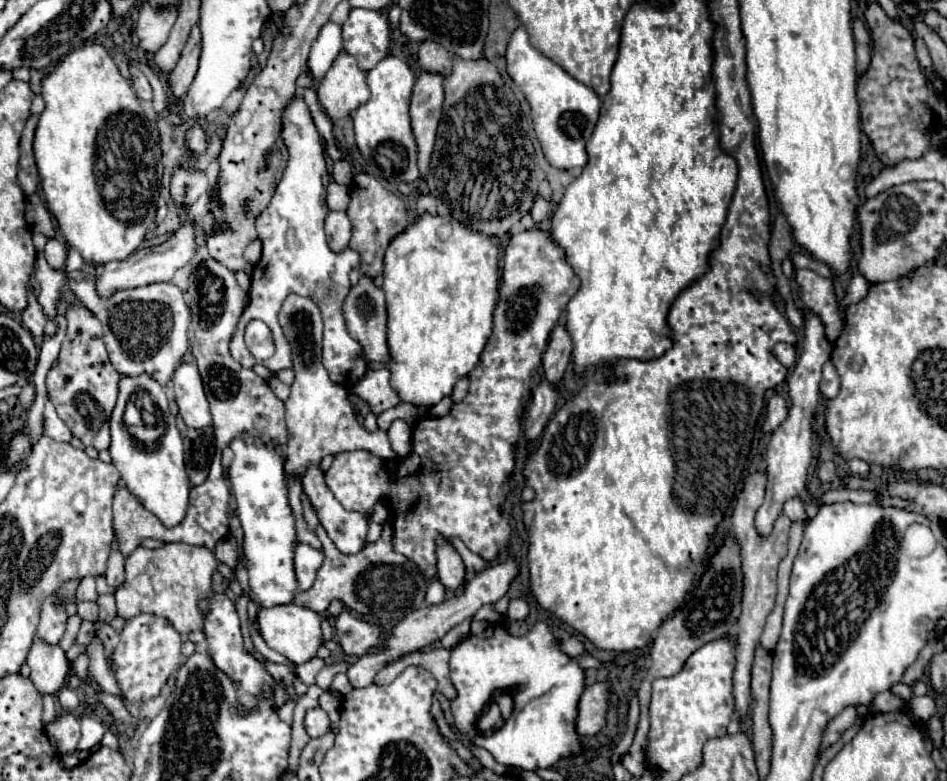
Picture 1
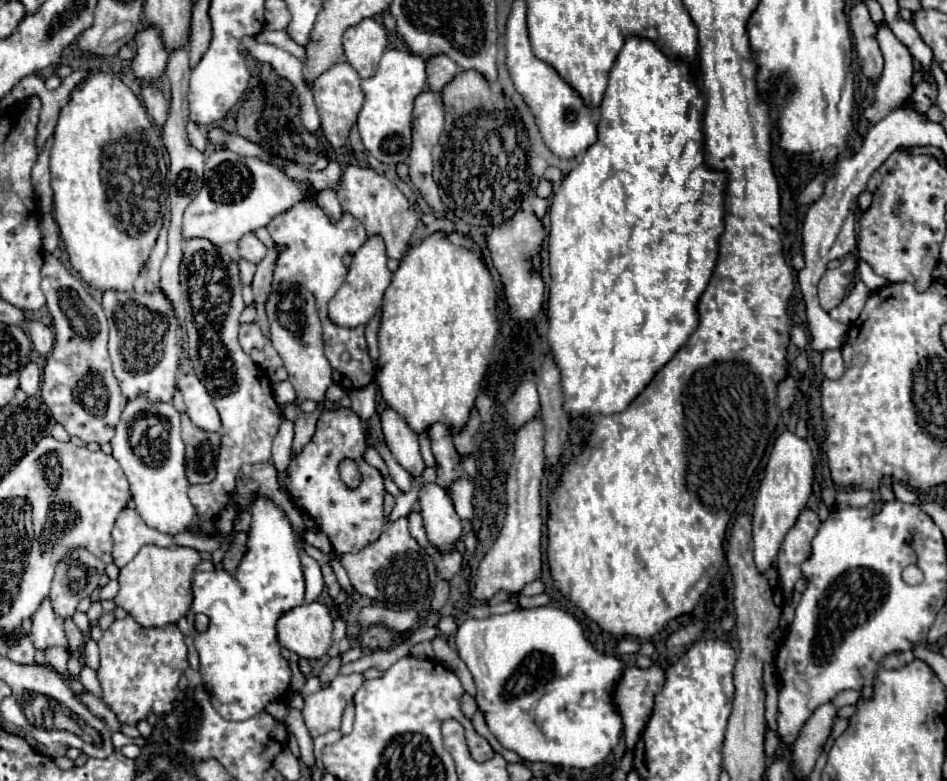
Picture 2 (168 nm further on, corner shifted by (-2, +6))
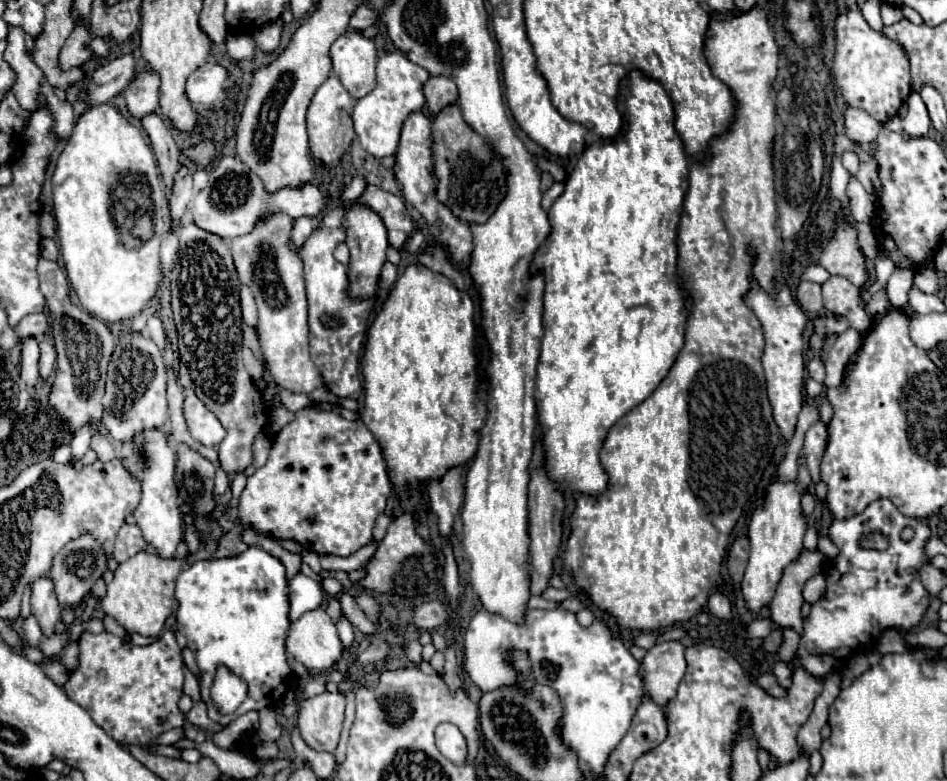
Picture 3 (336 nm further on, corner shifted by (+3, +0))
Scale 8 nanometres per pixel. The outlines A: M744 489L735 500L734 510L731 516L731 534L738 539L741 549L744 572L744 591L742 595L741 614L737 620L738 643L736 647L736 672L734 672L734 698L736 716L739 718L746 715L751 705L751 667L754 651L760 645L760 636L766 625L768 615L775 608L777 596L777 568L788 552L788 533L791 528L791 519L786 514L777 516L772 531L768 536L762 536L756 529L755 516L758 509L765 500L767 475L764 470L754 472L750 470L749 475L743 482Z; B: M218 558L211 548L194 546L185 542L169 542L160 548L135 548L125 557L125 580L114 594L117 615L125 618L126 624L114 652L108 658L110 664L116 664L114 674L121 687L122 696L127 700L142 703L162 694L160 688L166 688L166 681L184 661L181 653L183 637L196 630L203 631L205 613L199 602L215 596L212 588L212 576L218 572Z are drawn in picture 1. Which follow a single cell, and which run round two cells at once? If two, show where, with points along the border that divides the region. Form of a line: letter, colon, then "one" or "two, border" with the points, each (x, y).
A: one
B: two, border (127, 621), (134, 615), (143, 612), (154, 613), (165, 617), (183, 636)

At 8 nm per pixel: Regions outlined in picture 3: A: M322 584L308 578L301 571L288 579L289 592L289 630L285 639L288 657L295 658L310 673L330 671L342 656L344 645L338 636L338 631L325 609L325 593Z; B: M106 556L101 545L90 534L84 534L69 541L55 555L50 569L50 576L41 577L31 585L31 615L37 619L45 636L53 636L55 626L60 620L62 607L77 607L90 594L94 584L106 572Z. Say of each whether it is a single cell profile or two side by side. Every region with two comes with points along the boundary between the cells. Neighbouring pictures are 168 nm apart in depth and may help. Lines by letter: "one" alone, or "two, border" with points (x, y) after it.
A: two, border (324, 606), (305, 611), (299, 617), (290, 621)
B: two, border (47, 577), (51, 580), (54, 596), (61, 607)

